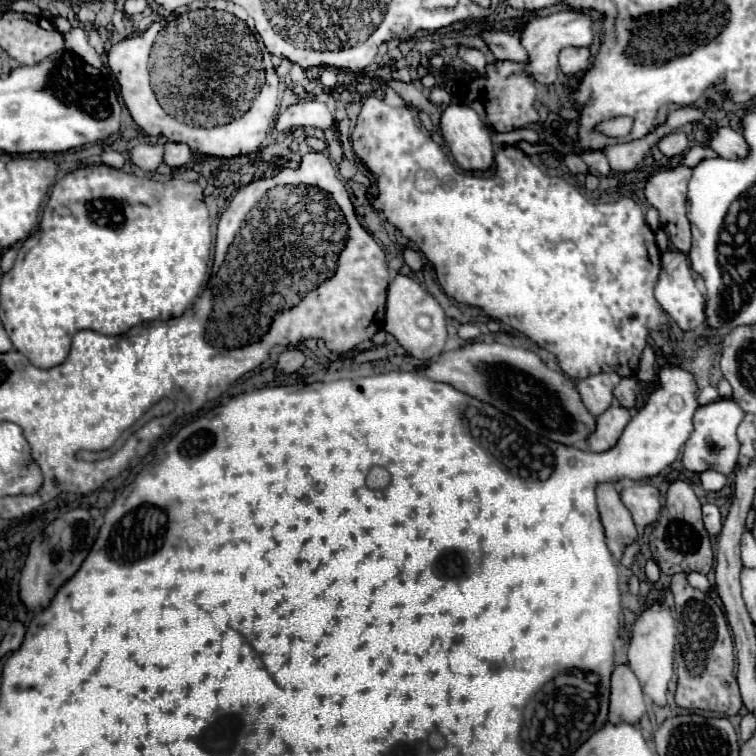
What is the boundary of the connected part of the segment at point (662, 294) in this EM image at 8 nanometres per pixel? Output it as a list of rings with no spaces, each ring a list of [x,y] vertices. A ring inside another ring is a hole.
[[[665,252],[661,256],[661,274],[659,274],[659,282],[655,286],[655,298],[681,330],[693,330],[705,322],[703,320],[705,296],[695,288],[695,282],[691,278],[689,260],[681,252]]]

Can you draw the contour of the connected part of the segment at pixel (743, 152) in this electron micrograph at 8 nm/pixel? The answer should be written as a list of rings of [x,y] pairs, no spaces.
[[[717,128],[709,136],[709,148],[713,148],[723,158],[743,158],[747,156],[747,144],[739,132],[733,128]]]

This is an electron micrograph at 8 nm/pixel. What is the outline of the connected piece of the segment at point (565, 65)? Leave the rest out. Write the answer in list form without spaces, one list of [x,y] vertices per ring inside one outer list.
[[[567,46],[559,52],[559,68],[565,74],[577,74],[581,70],[587,70],[589,66],[589,50],[587,48],[575,48],[575,46]]]

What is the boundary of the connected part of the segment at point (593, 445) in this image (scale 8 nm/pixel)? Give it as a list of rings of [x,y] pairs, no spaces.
[[[609,406],[601,416],[597,416],[597,426],[589,434],[587,444],[591,452],[605,452],[619,440],[625,424],[629,422],[631,414],[623,406]]]

